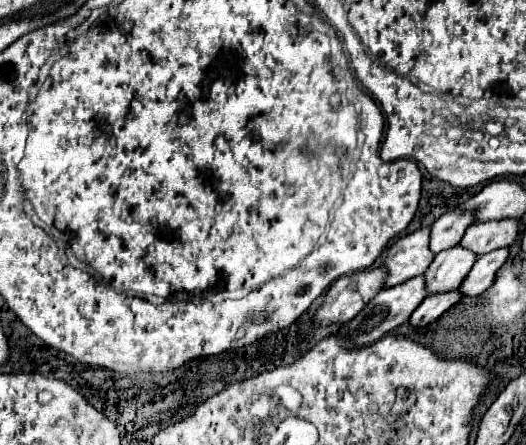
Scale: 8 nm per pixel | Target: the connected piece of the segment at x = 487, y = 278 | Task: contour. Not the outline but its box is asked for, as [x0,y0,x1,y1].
[458,249,508,297]

